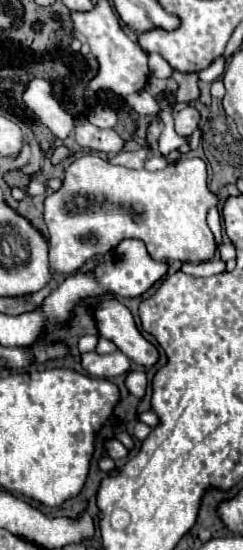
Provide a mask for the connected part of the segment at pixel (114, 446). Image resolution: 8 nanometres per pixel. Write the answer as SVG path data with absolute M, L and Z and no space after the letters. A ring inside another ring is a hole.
M105 439L103 447L105 447L105 451L109 453L111 459L121 459L121 457L127 455L127 449L117 439Z

